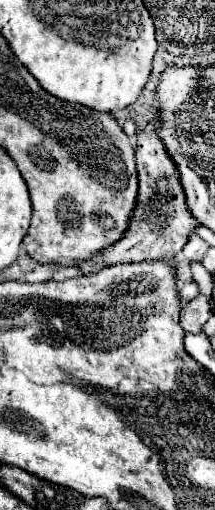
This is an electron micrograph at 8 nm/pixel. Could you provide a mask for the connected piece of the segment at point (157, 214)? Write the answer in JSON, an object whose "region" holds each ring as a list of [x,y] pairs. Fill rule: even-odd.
{"region":[[[153,127],[137,135],[135,159],[137,159],[137,173],[139,173],[139,203],[137,203],[137,209],[133,211],[131,225],[121,241],[107,247],[105,253],[95,257],[93,261],[105,261],[113,265],[113,263],[171,259],[183,249],[187,235],[199,225],[185,205],[185,195],[179,185],[177,169],[169,159],[165,147],[161,145],[161,139]]]}

